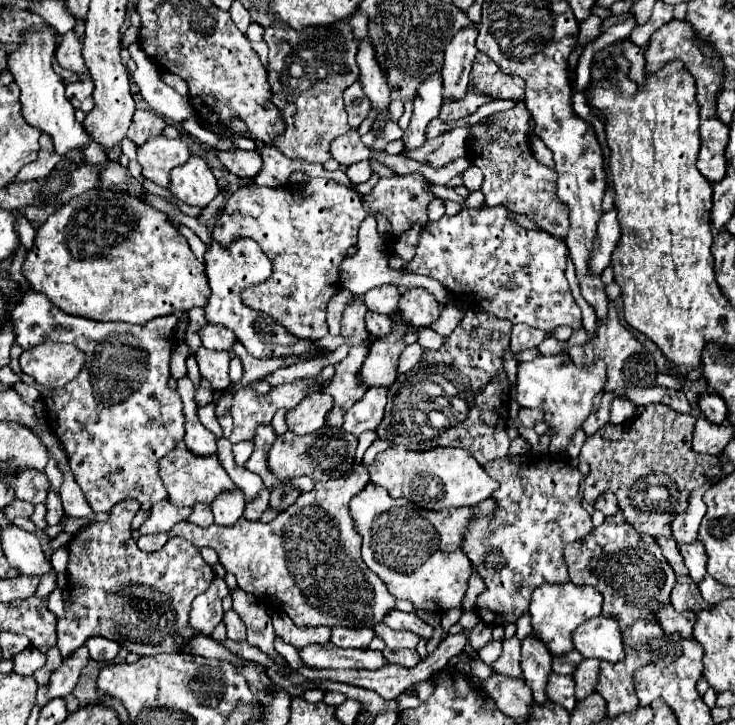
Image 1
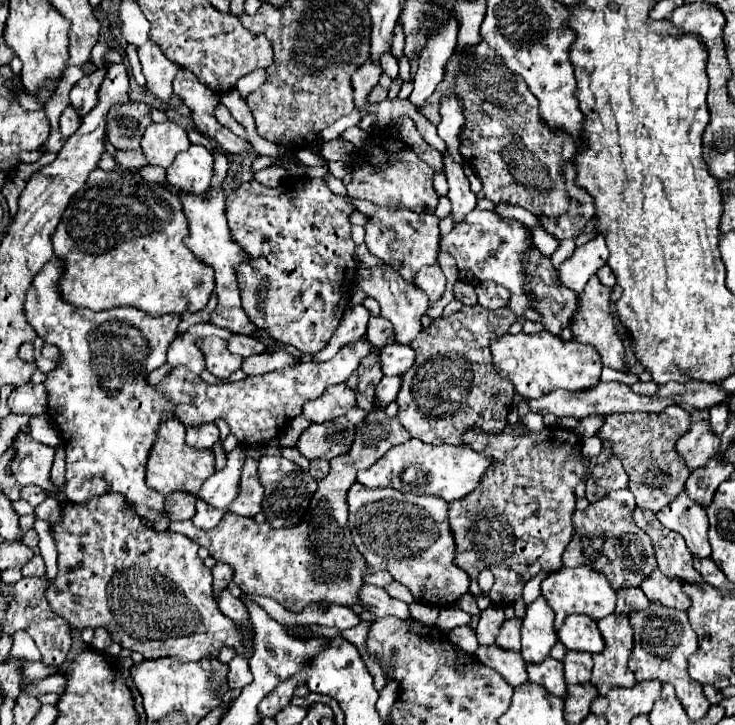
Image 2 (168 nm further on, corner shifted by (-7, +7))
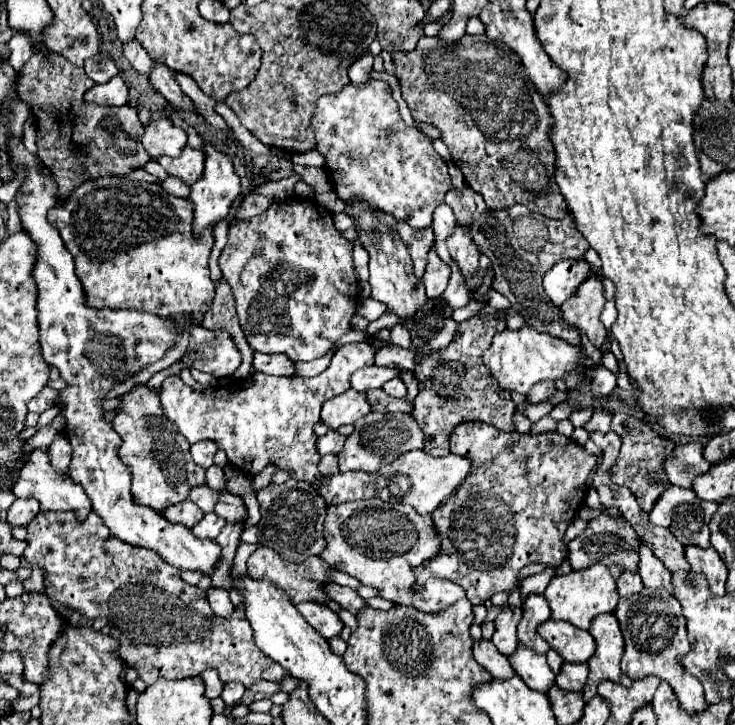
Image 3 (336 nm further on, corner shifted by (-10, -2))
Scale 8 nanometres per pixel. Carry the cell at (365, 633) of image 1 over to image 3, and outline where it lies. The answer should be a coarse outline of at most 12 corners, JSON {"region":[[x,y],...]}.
{"region":[[298,603],[300,615],[324,639],[336,637],[342,621],[318,603]]}

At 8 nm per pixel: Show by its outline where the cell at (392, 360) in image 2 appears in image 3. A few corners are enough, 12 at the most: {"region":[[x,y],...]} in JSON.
{"region":[[364,367],[352,373],[350,389],[382,387],[398,369]]}

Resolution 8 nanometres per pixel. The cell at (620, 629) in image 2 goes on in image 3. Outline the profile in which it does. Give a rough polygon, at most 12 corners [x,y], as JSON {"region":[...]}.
{"region":[[596,615],[588,633],[588,659],[582,699],[602,679],[620,683],[624,639],[614,615]]}

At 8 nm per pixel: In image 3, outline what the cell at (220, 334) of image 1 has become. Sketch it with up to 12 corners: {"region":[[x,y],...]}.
{"region":[[254,353],[254,369],[266,375],[292,377],[286,355]]}

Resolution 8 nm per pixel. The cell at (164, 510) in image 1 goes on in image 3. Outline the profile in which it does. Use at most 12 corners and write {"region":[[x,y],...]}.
{"region":[[192,501],[164,511],[170,523],[194,527],[204,513]]}

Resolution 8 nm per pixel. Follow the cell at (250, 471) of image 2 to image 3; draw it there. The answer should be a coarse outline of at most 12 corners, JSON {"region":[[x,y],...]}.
{"region":[[220,493],[214,513],[226,521],[240,521],[248,515],[238,495]]}

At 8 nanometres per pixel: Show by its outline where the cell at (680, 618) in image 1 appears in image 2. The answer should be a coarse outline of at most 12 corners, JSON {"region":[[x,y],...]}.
{"region":[[655,570],[641,584],[649,602],[683,612],[689,596],[683,582]]}

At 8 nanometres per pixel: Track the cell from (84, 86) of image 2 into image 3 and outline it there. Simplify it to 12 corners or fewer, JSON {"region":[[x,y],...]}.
{"region":[[120,75],[94,85],[84,99],[98,105],[122,107],[128,87]]}

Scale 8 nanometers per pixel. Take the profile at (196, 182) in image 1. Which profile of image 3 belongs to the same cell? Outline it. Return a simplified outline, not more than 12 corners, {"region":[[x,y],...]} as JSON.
{"region":[[190,145],[180,157],[158,163],[168,175],[194,185],[204,171],[204,153]]}

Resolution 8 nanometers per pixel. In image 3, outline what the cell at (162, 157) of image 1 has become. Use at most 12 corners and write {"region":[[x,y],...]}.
{"region":[[170,117],[146,125],[142,145],[152,159],[178,157],[188,143]]}

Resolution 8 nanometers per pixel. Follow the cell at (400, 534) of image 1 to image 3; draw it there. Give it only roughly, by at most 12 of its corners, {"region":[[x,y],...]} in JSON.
{"region":[[394,501],[328,507],[338,571],[378,597],[438,613],[466,593],[416,591],[412,567],[440,551],[430,515]]}

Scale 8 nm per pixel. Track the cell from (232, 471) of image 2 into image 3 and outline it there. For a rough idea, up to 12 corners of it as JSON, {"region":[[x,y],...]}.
{"region":[[196,487],[188,499],[202,509],[214,511],[220,493],[210,487]]}

